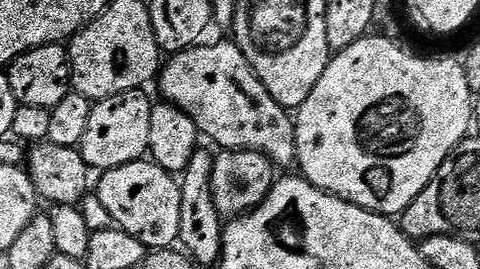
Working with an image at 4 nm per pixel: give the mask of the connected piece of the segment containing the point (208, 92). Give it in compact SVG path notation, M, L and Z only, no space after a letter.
M238 44L203 45L193 45L166 59L157 78L162 97L190 115L200 135L212 138L219 148L255 150L267 155L276 167L292 165L296 161L294 117L273 100Z

